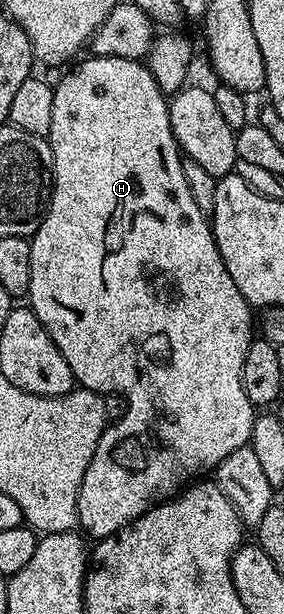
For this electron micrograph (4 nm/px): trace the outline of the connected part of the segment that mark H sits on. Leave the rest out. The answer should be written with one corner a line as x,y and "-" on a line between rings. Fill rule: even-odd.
105,56
87,59
81,59
75,65
77,68
66,73
60,84
55,85
54,119
50,121
46,137
52,145
54,179
48,211
44,213
44,220
36,233
30,237
32,249
27,299
34,315
42,322
42,326
46,326
50,338
54,338
58,350
62,350
62,358
66,358
75,383
92,392
119,394
128,402
122,419
105,427
78,490
76,519
79,527
89,537
103,538
122,530
122,526
146,514
154,505
172,499
185,486
203,477
200,476
203,472
211,473
227,456
234,454
234,450
245,447
251,441
254,406
250,398
246,398
246,390
242,390
240,371
242,362
246,362
246,350
254,339
254,309
246,302
246,298
242,298
242,290
234,286
234,278
230,278
212,236
209,217
198,206
190,190
182,153
170,126
168,100
154,80
154,74
150,74
147,63

